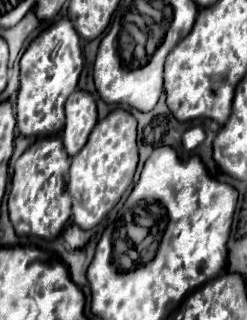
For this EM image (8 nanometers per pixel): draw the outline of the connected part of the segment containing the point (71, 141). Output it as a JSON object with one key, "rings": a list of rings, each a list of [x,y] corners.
{"rings":[[[76,90],[66,100],[66,126],[62,132],[62,142],[70,156],[76,156],[82,150],[96,120],[98,112],[94,98],[84,90]]]}

